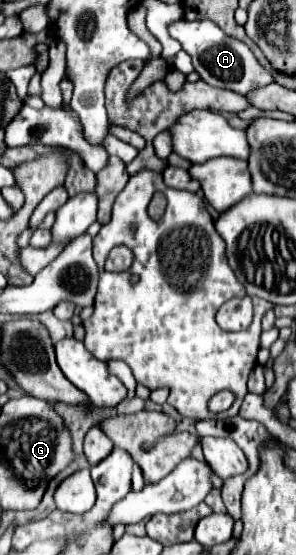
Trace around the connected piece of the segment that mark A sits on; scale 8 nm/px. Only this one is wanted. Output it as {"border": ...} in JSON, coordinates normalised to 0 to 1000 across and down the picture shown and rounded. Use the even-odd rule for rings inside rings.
{"border":[[[605,34],[605,38],[584,38],[564,49],[564,56],[584,70],[598,70],[611,77],[618,92],[632,92],[645,99],[659,128],[679,135],[679,142],[720,157],[780,160],[794,168],[834,171],[855,160],[875,160],[875,157],[922,146],[916,132],[902,132],[902,124],[889,124],[875,117],[875,110],[861,106],[848,88],[821,74],[760,63],[720,38]]]}

